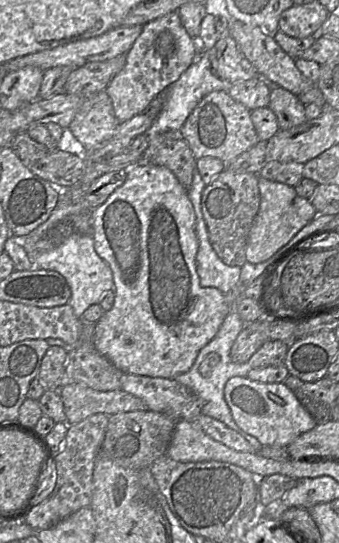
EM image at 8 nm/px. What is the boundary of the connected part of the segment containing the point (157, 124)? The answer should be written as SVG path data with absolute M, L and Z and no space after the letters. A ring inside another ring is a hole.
M206 55L198 56L197 60L192 63L179 77L177 81L166 87L157 97L166 93L161 110L156 115L153 124L145 132L148 141L155 136L168 132L180 132L184 122L201 101L201 99L212 91L228 91L231 83L219 78L211 68L211 63Z

